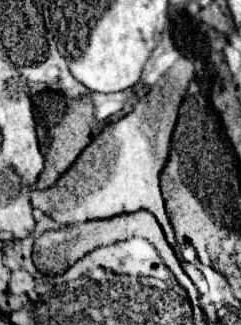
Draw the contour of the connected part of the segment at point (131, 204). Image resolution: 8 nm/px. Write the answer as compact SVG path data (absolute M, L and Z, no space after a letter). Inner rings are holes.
M181 57L145 95L135 109L123 119L109 123L77 161L57 179L57 183L43 191L31 193L31 205L45 211L55 221L65 225L85 223L91 219L109 219L121 213L133 213L139 209L151 211L163 227L167 241L173 249L179 249L173 237L173 227L165 213L161 197L159 175L167 163L171 151L171 133L177 121L179 105L193 79L193 63ZM173 121L173 123L171 123ZM167 125L169 127L167 127ZM157 127L157 129L155 129Z

